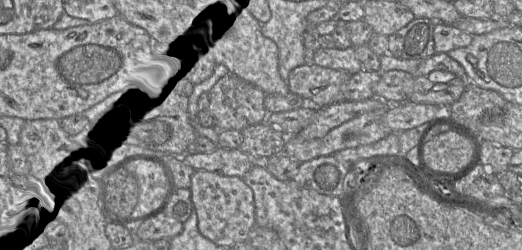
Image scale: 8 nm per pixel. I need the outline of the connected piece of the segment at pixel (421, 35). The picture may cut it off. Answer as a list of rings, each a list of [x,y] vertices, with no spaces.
[[[415,17],[409,24],[388,36],[388,53],[401,59],[422,60],[434,55],[433,20]]]

